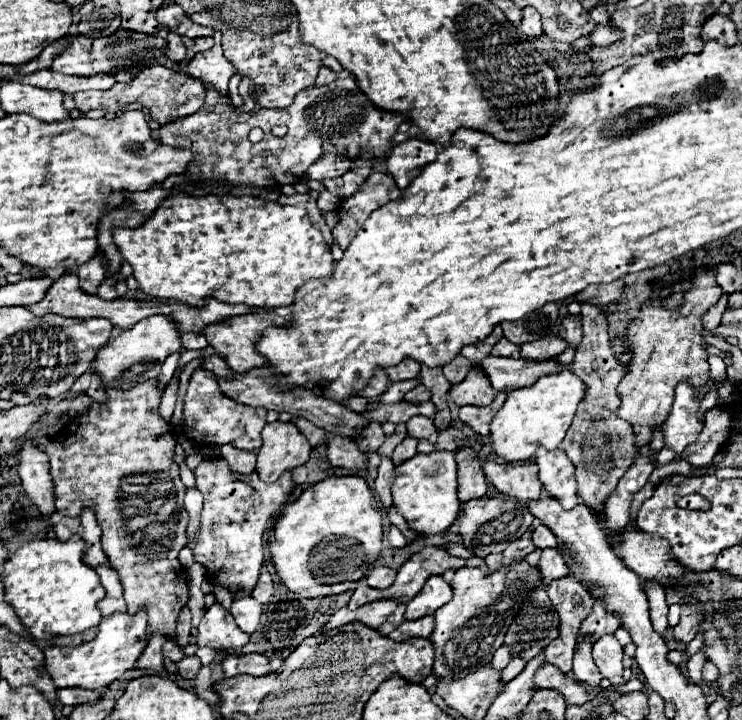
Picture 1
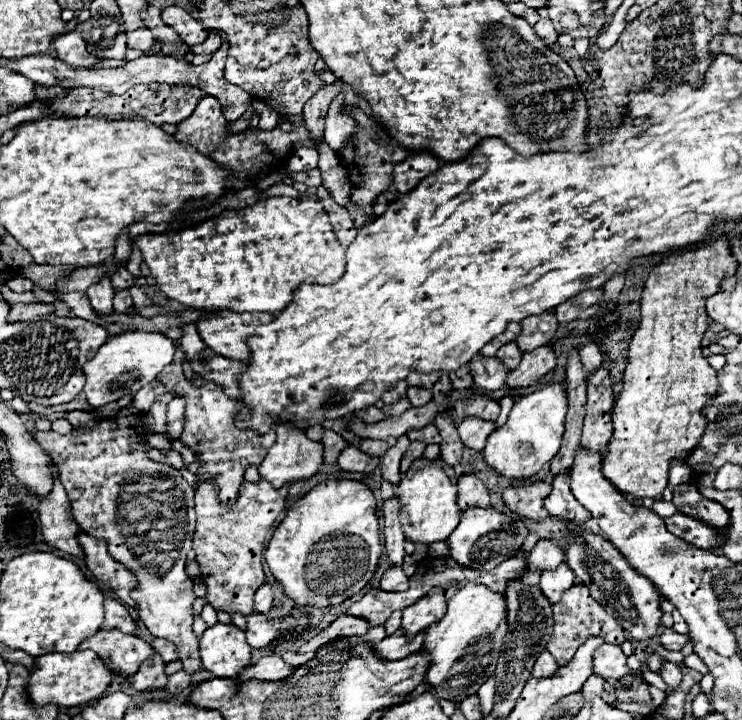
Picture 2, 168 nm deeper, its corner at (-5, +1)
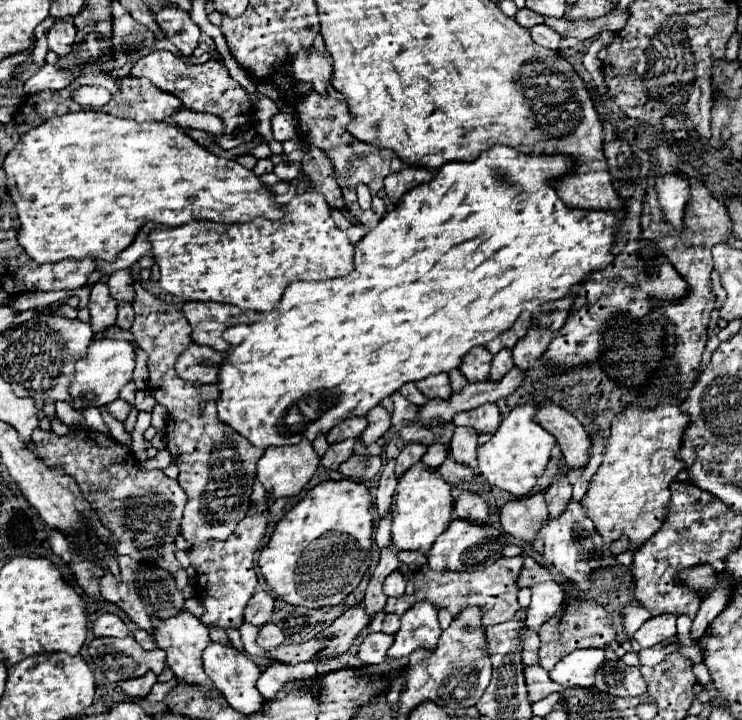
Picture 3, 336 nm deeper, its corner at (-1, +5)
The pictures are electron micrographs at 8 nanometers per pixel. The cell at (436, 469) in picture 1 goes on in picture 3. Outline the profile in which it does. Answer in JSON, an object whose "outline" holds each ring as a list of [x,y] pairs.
{"outline":[[[422,461],[416,467],[410,467],[400,479],[396,487],[396,505],[394,505],[394,521],[392,521],[392,541],[398,549],[428,553],[432,543],[440,533],[448,529],[452,521],[454,497],[452,485],[442,479],[438,469],[424,465]]]}

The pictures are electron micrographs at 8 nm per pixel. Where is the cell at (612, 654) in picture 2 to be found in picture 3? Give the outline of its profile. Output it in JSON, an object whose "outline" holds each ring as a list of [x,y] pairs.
{"outline":[[[576,649],[554,667],[550,677],[556,683],[566,687],[572,687],[572,685],[590,687],[594,683],[596,671],[604,661],[606,661],[606,655],[600,649]]]}

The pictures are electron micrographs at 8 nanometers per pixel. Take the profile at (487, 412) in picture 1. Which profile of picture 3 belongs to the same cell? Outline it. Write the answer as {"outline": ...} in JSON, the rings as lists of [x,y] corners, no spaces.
{"outline":[[[456,427],[450,441],[450,451],[454,459],[476,469],[476,447],[478,447],[478,433],[472,431],[470,427]]]}

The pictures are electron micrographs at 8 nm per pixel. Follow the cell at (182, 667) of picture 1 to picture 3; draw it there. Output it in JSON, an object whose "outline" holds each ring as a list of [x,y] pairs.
{"outline":[[[176,677],[170,679],[170,681],[166,681],[166,683],[156,683],[156,685],[152,687],[152,691],[146,695],[146,699],[152,701],[152,703],[160,703],[160,701],[166,699],[168,691],[172,691],[172,687],[176,687],[176,685],[178,685],[178,679],[176,679]]]}

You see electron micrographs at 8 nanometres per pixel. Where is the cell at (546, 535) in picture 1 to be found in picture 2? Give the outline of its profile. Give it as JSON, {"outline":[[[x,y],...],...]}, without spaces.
{"outline":[[[538,541],[538,545],[532,549],[532,553],[528,555],[528,569],[530,571],[546,571],[546,569],[556,569],[562,561],[564,561],[564,553],[562,549],[556,547],[554,541]]]}

